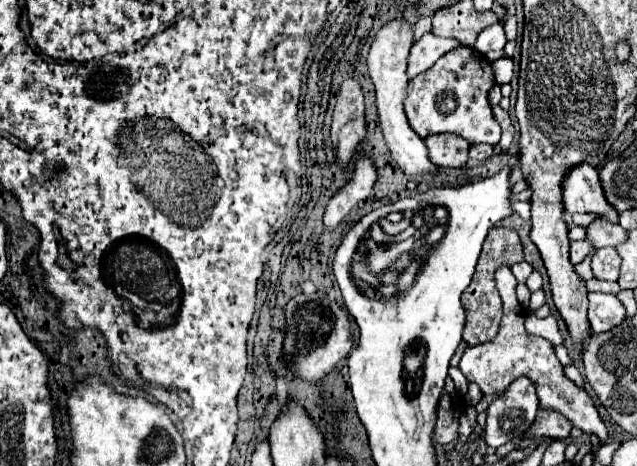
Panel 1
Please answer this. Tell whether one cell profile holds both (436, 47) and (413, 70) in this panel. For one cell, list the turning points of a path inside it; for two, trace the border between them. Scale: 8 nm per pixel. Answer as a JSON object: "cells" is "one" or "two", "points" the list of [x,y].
{"cells":"one","points":[[428,58]]}

